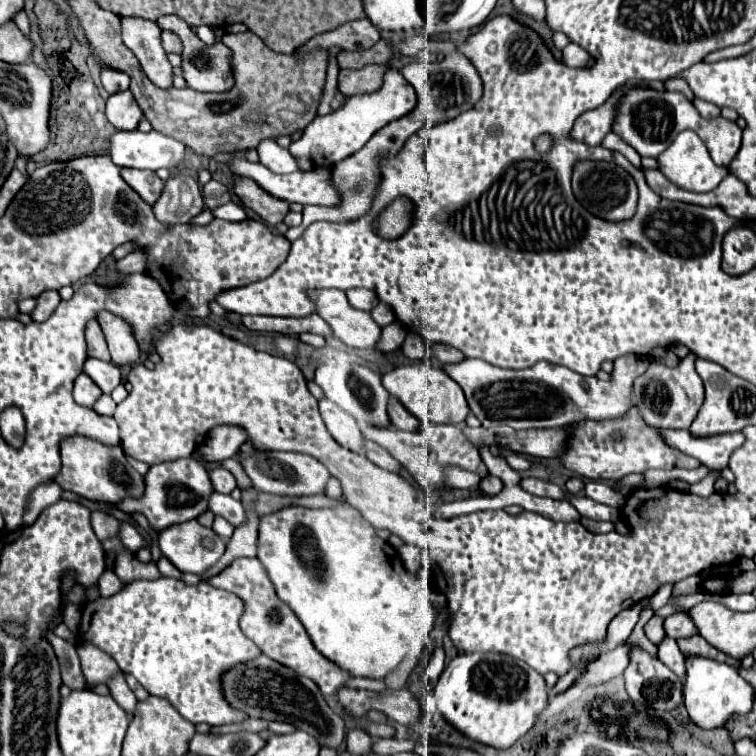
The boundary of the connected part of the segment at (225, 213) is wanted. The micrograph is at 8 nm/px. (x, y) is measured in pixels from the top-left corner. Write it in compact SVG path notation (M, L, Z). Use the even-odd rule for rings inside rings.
M227 203L227 205L217 207L217 209L213 211L213 215L219 217L219 219L225 219L225 221L243 221L243 219L247 219L243 207L239 207L239 205L235 205L235 203Z

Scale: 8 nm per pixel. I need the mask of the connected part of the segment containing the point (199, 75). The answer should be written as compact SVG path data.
M163 15L157 19L161 29L171 29L177 33L183 41L183 77L187 85L195 91L227 91L235 85L233 79L233 69L231 69L231 49L225 47L221 41L213 47L207 47L191 29L189 25L179 17L179 15Z

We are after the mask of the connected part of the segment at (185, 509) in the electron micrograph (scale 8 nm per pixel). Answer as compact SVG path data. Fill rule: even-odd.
M191 457L151 465L147 475L145 475L145 485L147 485L147 489L145 489L145 495L141 499L123 501L117 507L125 513L133 513L133 511L143 513L147 517L153 533L159 533L161 529L165 529L169 525L199 517L203 511L207 511L207 497L213 491L213 485L209 481L209 475L207 475L203 463L199 463ZM179 489L183 495L179 495Z

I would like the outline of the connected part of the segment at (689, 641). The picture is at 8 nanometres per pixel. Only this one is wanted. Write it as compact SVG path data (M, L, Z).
M699 635L687 637L687 639L679 639L677 643L679 643L679 649L681 649L681 653L685 657L695 657L695 655L697 657L711 657L713 661L723 661L723 663L727 663L731 667L739 667L739 661L735 661L733 657L729 657L729 655L717 651L715 647L707 645L707 641L703 641L703 637L699 637Z

